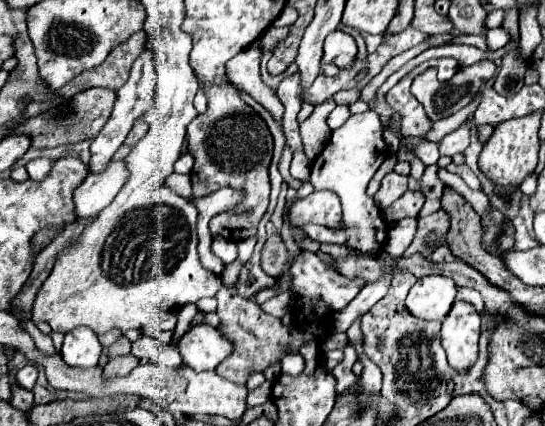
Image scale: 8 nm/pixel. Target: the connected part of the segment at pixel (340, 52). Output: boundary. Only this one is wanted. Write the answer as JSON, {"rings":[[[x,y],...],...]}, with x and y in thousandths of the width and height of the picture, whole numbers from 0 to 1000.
{"rings":[[[624,68],[607,75],[596,89],[593,146],[607,146],[624,162],[640,162],[653,141],[655,124],[657,113],[648,85]]]}

